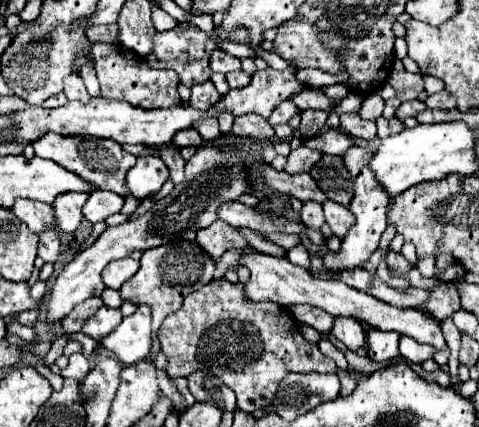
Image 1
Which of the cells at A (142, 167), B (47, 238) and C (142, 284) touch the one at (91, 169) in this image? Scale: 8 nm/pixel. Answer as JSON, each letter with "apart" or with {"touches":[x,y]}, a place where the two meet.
{"A":{"touches":[126,175]},"B":"apart","C":"apart"}

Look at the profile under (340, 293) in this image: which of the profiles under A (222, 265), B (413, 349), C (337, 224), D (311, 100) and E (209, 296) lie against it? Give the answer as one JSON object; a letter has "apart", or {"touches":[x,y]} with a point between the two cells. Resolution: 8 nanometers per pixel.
{"A":{"touches":[242,259]},"B":{"touches":[418,341]},"C":"apart","D":"apart","E":{"touches":[261,301]}}

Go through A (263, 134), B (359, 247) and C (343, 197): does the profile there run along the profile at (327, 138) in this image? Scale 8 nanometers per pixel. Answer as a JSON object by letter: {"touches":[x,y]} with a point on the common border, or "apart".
{"A":"apart","B":{"touches":[348,149]},"C":{"touches":[333,154]}}

